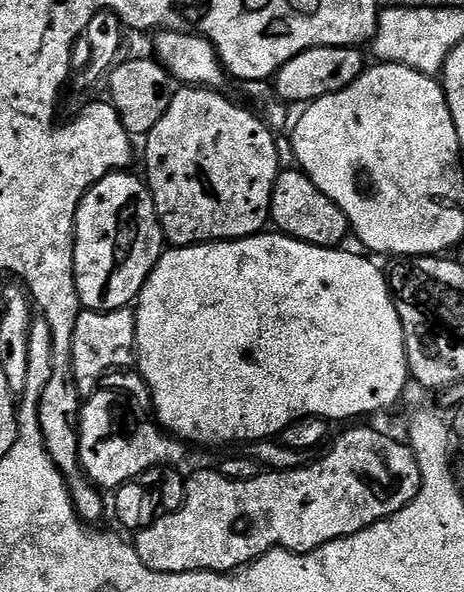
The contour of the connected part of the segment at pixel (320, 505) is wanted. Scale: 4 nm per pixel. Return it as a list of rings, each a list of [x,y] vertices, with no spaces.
[[[355,424],[335,443],[331,451],[315,463],[304,464],[297,470],[260,472],[253,480],[238,482],[227,478],[218,469],[199,470],[187,478],[187,499],[180,510],[164,513],[155,519],[149,528],[134,535],[133,545],[141,564],[153,572],[162,574],[184,574],[194,570],[212,572],[234,572],[260,558],[270,550],[282,548],[297,554],[308,554],[338,538],[348,538],[389,516],[417,496],[423,483],[423,473],[406,441],[398,442],[379,430]]]

